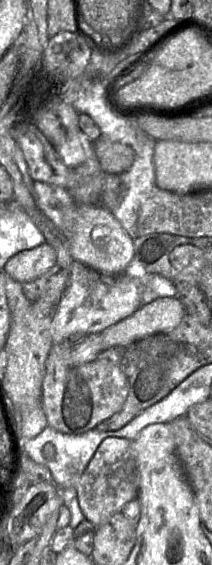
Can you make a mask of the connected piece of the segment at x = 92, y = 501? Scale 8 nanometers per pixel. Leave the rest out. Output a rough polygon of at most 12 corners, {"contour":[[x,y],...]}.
{"contour":[[105,439],[77,482],[85,518],[104,524],[137,498],[131,441]]}

